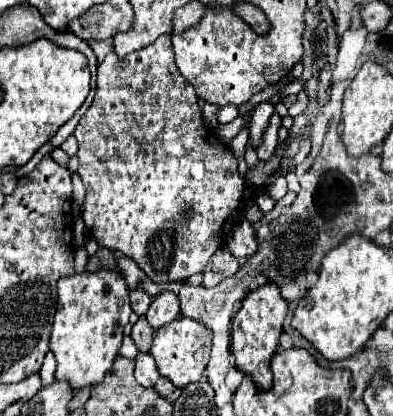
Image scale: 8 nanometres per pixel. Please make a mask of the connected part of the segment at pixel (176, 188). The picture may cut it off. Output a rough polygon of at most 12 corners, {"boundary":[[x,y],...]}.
{"boundary":[[169,37],[99,63],[83,219],[153,283],[245,201]]}

